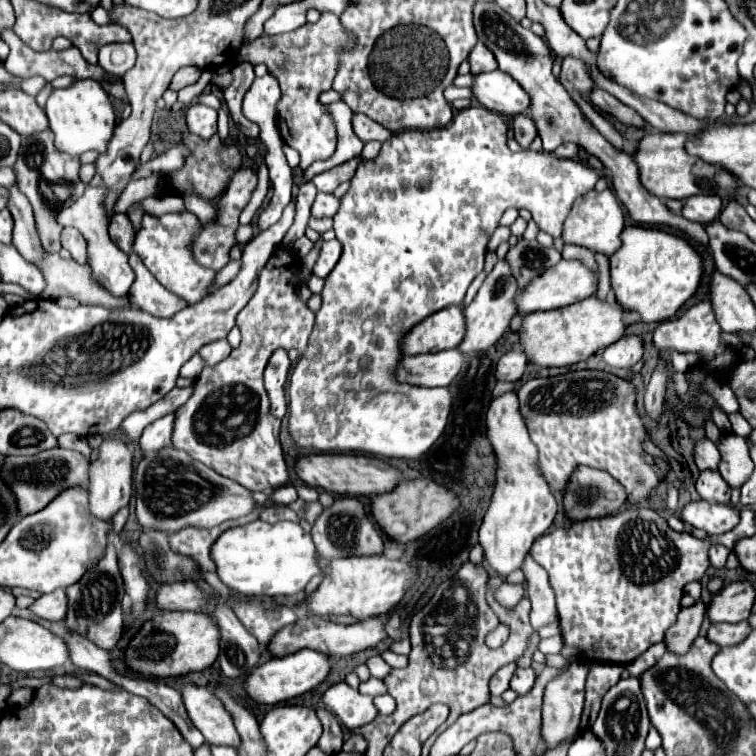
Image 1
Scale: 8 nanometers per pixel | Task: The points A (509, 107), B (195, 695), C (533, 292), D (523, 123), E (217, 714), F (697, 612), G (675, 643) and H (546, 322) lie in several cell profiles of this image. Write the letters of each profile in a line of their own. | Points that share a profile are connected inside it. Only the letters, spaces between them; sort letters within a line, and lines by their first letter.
A
B E
C
D
F G
H

